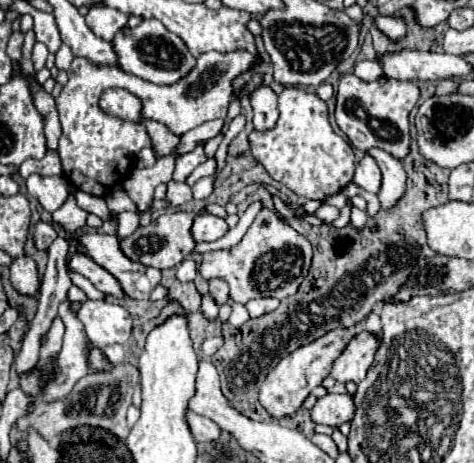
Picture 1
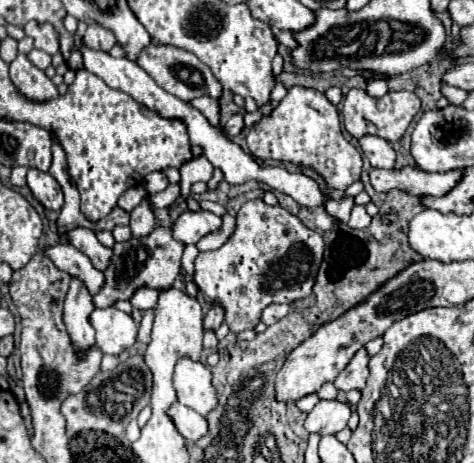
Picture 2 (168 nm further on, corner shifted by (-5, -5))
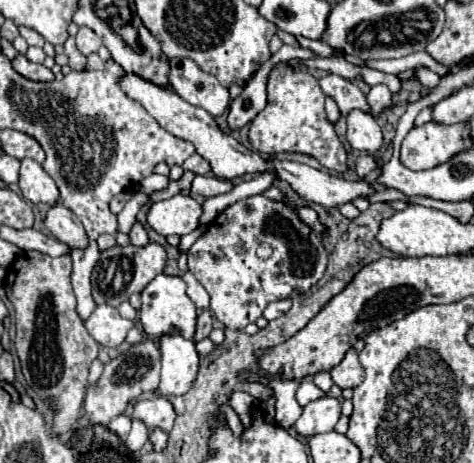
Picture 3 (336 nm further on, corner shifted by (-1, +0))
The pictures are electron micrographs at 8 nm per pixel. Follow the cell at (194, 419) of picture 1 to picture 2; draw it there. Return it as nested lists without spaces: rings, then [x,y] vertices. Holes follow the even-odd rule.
[[[172,404],[168,408],[168,416],[172,416],[172,422],[176,424],[176,430],[186,438],[186,440],[198,440],[208,432],[208,424],[204,416],[194,412],[188,406],[182,404]]]

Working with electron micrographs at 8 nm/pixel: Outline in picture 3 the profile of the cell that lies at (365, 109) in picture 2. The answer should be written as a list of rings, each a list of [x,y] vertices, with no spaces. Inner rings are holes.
[[[326,75],[320,79],[320,87],[326,95],[334,97],[342,117],[346,117],[354,109],[370,113],[370,105],[366,101],[366,95],[360,91],[358,85],[350,83],[348,79],[344,79],[340,75]]]

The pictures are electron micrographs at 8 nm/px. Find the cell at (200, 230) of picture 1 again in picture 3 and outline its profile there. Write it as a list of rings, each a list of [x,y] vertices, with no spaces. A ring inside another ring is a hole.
[[[176,195],[166,201],[158,201],[150,207],[148,223],[150,227],[168,237],[168,235],[186,235],[200,227],[202,205],[186,195]]]

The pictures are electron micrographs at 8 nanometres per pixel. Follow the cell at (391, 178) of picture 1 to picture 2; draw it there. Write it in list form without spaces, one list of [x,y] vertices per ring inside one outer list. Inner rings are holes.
[[[362,136],[358,140],[358,144],[372,166],[380,166],[380,168],[396,166],[396,152],[388,140],[384,140],[380,136]]]

